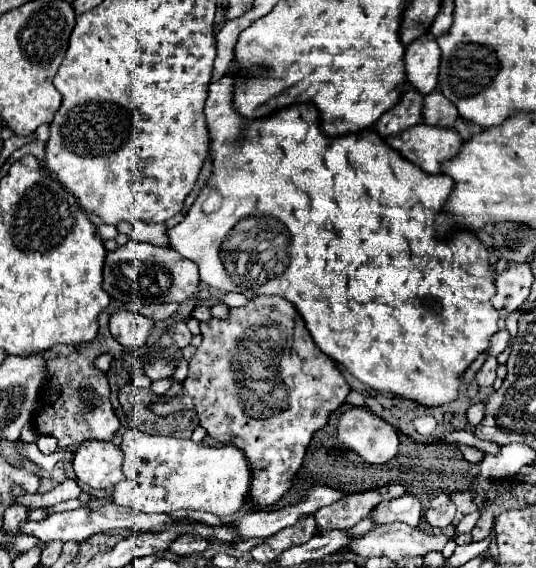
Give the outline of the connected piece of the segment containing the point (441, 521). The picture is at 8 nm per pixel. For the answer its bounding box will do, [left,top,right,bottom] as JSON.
[424,494,456,528]

